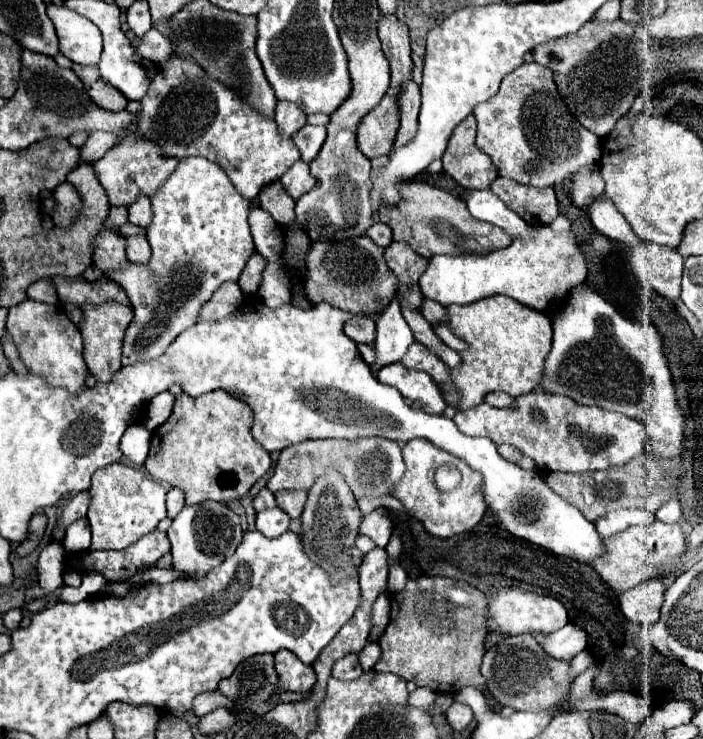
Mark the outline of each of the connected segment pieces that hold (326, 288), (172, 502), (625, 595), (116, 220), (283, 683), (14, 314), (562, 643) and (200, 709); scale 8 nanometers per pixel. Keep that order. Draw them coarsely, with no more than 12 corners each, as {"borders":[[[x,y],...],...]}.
{"borders":[[[368,236],[316,242],[306,294],[380,314],[398,278]],[[180,488],[168,492],[168,508],[184,508],[184,492]],[[660,578],[620,594],[622,614],[654,624],[664,602]],[[112,206],[108,214],[110,226],[128,222],[126,206]],[[276,652],[280,688],[308,692],[316,684],[314,668],[292,652]],[[24,300],[8,332],[28,370],[84,386],[80,332],[58,306]],[[576,624],[546,636],[540,646],[554,660],[572,660],[586,648]],[[218,692],[198,694],[192,712],[204,716],[224,706],[232,708],[232,702]]]}

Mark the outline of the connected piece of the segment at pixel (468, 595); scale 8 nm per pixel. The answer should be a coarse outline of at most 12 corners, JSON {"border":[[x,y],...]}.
{"border":[[438,576],[392,592],[376,672],[484,688],[484,594]]}

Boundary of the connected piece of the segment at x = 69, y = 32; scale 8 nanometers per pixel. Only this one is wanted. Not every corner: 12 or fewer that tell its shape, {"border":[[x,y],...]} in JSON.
{"border":[[48,6],[60,52],[82,66],[98,64],[100,30],[66,6]]}

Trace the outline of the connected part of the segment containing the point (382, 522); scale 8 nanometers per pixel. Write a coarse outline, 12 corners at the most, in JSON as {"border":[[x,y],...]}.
{"border":[[384,508],[362,518],[360,534],[386,548],[392,522]]}

